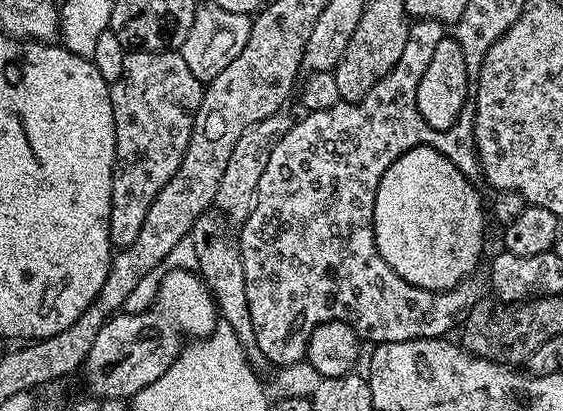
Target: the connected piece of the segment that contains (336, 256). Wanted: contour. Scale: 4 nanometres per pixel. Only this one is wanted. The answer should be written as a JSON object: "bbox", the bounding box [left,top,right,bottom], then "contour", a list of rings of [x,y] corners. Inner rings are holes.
{"bbox":[238,20,486,367],"contour":[[[429,20],[413,21],[408,27],[406,48],[402,48],[402,60],[398,60],[398,64],[394,64],[392,71],[386,76],[382,76],[382,80],[378,80],[378,84],[374,84],[374,88],[370,88],[370,92],[366,92],[366,96],[362,96],[362,100],[357,102],[336,100],[333,106],[332,103],[325,105],[323,110],[308,110],[301,122],[300,119],[293,121],[292,127],[280,138],[280,143],[276,145],[274,152],[270,152],[270,160],[266,164],[266,169],[262,171],[262,180],[258,180],[254,208],[238,230],[240,255],[244,261],[244,275],[246,276],[246,300],[250,300],[250,320],[254,320],[254,336],[258,340],[258,348],[262,348],[269,363],[281,367],[301,361],[308,353],[308,341],[314,328],[330,321],[354,324],[357,335],[365,343],[372,342],[371,344],[405,342],[415,338],[442,338],[451,335],[450,332],[455,326],[457,329],[464,323],[470,308],[474,308],[474,304],[478,304],[480,299],[485,297],[486,278],[485,275],[483,278],[483,273],[480,272],[462,280],[453,290],[423,290],[417,286],[411,286],[406,280],[402,280],[402,276],[398,276],[398,272],[394,272],[394,268],[390,268],[390,264],[386,264],[386,260],[382,260],[382,256],[378,252],[378,244],[374,240],[374,200],[378,192],[378,184],[382,180],[386,168],[390,168],[390,164],[394,164],[394,160],[398,160],[398,156],[402,156],[410,148],[415,146],[434,148],[446,155],[467,178],[476,180],[481,177],[480,164],[476,161],[476,141],[474,140],[475,93],[469,92],[465,96],[464,114],[460,114],[460,122],[456,122],[456,126],[452,126],[452,130],[448,130],[448,134],[432,134],[432,127],[427,123],[421,107],[416,102],[416,97],[422,91],[420,81],[426,75],[436,45],[444,37],[446,37],[446,30],[441,23]]]}

